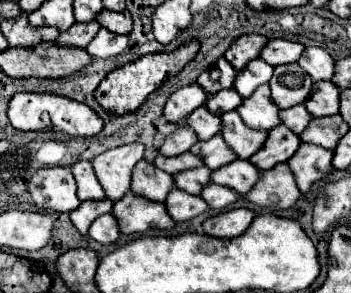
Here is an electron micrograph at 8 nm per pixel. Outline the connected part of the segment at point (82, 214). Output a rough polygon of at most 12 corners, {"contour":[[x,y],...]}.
{"contour":[[112,200],[82,202],[70,212],[80,234],[88,234],[94,218],[112,210]]}

